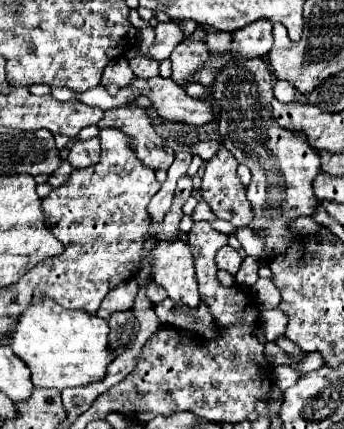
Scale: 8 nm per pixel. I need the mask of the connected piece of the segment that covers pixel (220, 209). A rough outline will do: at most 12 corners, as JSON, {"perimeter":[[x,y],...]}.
{"perimeter":[[219,147],[201,195],[219,219],[247,225],[253,209],[237,159]]}

